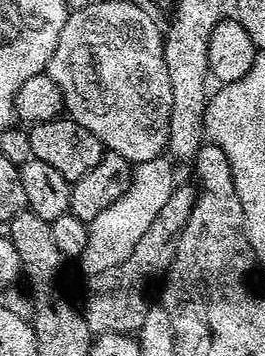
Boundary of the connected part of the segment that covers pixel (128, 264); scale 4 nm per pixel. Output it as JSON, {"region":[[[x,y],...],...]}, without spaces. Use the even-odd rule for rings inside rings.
{"region":[[[175,186],[168,201],[164,201],[160,208],[160,213],[156,213],[152,225],[148,225],[144,237],[136,241],[136,249],[132,249],[132,253],[124,257],[120,265],[112,265],[112,269],[104,269],[104,273],[89,276],[86,300],[80,303],[80,310],[88,321],[91,332],[137,333],[144,321],[144,313],[148,313],[152,305],[151,300],[146,300],[146,290],[153,279],[161,280],[169,272],[176,257],[176,249],[180,245],[180,237],[184,233],[184,225],[188,225],[188,217],[192,217],[197,199],[198,191],[195,188]]]}

